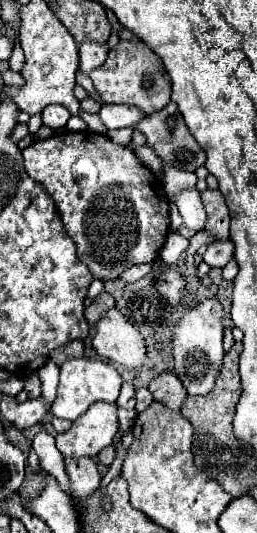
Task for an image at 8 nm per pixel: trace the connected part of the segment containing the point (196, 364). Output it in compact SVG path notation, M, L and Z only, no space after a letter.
M205 298L187 308L181 320L173 328L173 356L175 374L183 382L189 394L203 396L215 386L215 378L223 364L223 304L217 298Z

